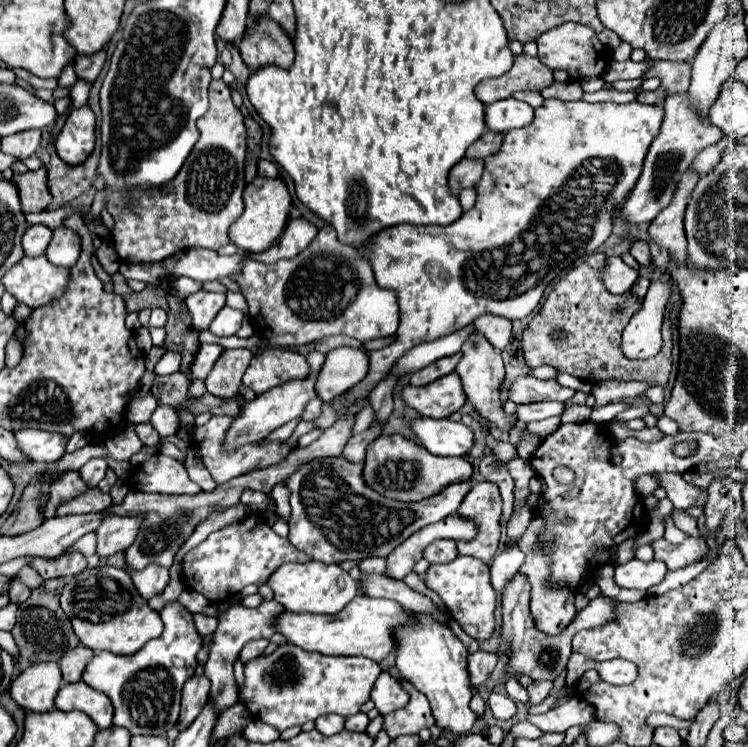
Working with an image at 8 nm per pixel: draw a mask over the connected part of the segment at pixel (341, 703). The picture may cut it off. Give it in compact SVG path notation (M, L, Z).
M284 643L272 655L262 655L246 663L244 675L246 685L240 691L240 701L248 707L254 719L284 731L294 725L304 725L306 721L316 721L328 713L344 717L356 715L360 705L370 699L370 689L380 675L380 667L368 657L328 657Z

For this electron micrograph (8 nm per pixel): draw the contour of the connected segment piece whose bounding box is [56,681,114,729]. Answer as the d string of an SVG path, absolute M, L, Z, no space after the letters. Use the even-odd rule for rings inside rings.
M84 681L64 685L56 697L56 707L60 711L84 711L100 729L110 727L114 717L114 707L108 695L98 689L92 689Z

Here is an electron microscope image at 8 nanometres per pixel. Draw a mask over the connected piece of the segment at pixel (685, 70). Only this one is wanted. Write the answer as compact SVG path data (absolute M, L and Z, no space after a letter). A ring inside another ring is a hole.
M652 61L650 69L644 73L644 79L658 77L660 87L666 97L688 91L690 85L690 63L670 63L670 61Z

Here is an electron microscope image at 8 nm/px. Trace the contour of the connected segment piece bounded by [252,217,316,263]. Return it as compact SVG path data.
M298 217L286 225L286 229L276 245L272 245L268 251L256 253L252 257L262 263L276 263L280 259L292 259L300 251L304 251L314 237L316 237L316 227L310 221Z

